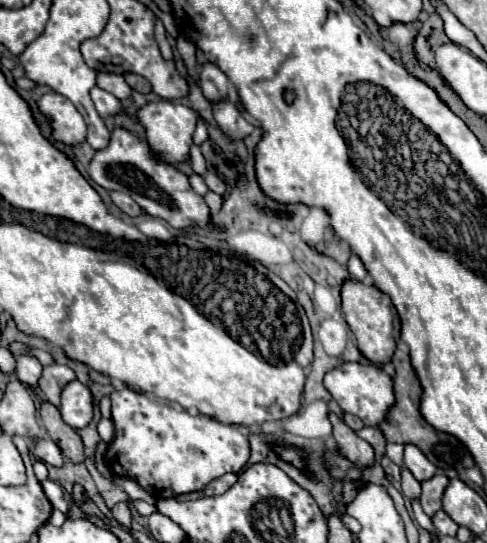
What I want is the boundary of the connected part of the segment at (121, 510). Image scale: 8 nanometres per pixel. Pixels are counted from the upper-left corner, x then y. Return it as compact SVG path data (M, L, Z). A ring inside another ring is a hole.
M120 502L112 508L112 514L114 518L122 524L122 526L130 526L132 522L132 514L130 514L130 508L128 507L128 502Z

